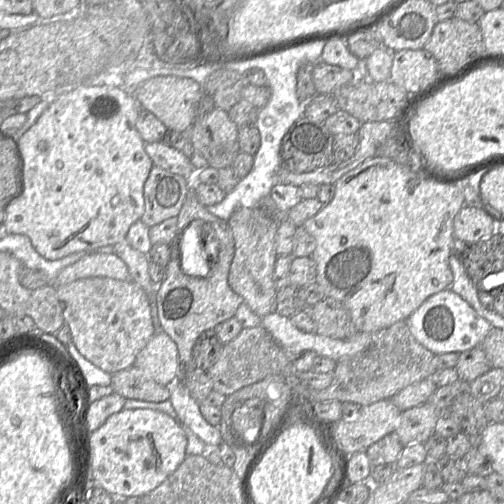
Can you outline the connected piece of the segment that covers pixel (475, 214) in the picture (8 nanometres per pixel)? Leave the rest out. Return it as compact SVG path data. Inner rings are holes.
M464 205L453 221L454 238L466 244L485 239L496 231L491 219L478 207Z

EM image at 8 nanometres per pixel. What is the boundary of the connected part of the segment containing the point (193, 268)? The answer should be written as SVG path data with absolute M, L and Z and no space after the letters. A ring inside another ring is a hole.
M189 226L181 236L181 270L189 276L206 277L210 265L203 249L201 228L198 226Z

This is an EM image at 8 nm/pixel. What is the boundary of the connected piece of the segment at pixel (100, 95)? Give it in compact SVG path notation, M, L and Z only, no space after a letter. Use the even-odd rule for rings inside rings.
M79 85L75 89L62 92L51 99L53 100L51 105L42 113L34 125L18 139L20 152L24 160L25 186L23 194L4 209L4 232L28 236L33 247L42 257L48 260L58 260L76 252L115 245L125 240L131 225L141 219L144 213L144 184L153 167L153 162L146 153L145 142L136 128L140 105L133 93L116 86Z

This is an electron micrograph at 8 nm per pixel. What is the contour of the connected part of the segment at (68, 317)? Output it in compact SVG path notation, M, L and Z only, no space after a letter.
M109 277L83 278L56 289L72 342L84 358L109 374L134 365L138 353L155 334L150 295L132 280Z

